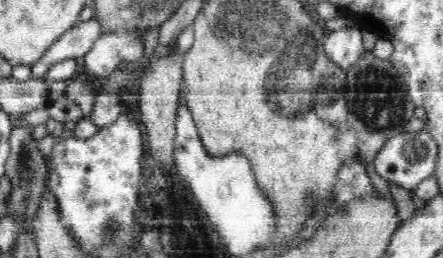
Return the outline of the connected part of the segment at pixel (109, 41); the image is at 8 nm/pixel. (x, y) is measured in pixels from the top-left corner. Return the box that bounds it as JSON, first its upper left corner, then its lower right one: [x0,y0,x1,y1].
[84,32,145,80]

